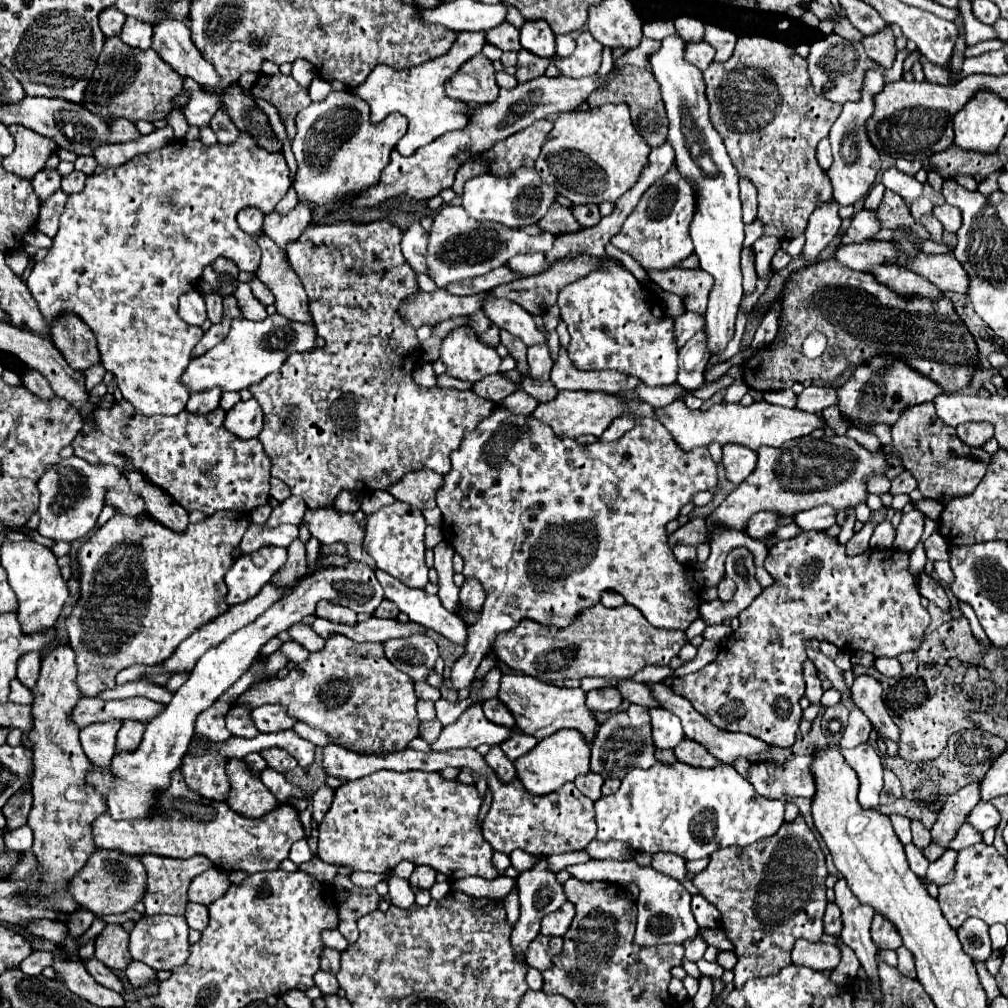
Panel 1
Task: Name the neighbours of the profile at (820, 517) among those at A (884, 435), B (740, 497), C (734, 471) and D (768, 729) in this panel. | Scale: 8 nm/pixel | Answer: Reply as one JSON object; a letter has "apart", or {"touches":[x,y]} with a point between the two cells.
{"A":"apart","B":{"touches":[817,506]},"C":"apart","D":{"touches":[814,530]}}

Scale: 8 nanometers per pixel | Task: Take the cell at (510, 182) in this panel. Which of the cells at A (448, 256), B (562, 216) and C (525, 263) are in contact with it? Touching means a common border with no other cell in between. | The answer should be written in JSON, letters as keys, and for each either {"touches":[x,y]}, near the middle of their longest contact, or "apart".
{"A":{"touches":[488,220]},"B":{"touches":[546,211]},"C":"apart"}

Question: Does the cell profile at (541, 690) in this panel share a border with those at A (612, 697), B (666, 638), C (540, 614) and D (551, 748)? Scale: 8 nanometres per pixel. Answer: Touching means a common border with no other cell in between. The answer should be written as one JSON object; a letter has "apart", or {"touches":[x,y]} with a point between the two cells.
{"A":{"touches":[586,705]},"B":{"touches":[536,678]},"C":"apart","D":{"touches":[567,728]}}

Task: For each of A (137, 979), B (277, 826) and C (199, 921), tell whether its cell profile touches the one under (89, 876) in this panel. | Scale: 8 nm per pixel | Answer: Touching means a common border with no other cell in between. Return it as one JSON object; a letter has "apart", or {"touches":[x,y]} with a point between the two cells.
{"A":"apart","B":{"touches":[108,849]},"C":"apart"}

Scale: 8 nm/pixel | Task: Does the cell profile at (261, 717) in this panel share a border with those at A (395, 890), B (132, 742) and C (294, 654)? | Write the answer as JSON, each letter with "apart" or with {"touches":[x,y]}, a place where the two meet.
{"A":"apart","B":"apart","C":"apart"}

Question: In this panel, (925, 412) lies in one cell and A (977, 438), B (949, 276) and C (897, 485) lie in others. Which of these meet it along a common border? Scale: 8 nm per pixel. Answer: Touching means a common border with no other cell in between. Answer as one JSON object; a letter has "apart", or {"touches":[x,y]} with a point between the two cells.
{"A":{"touches":[964,442]},"B":"apart","C":{"touches":[912,476]}}

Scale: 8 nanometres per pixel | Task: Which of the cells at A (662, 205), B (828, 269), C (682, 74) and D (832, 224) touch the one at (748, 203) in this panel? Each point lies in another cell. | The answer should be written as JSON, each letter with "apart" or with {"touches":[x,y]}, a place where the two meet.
{"A":"apart","B":"apart","C":{"touches":[740,201]},"D":"apart"}

